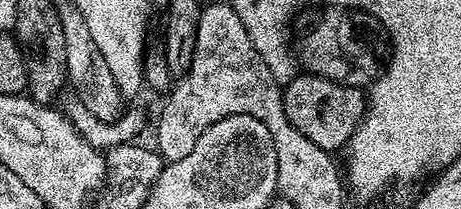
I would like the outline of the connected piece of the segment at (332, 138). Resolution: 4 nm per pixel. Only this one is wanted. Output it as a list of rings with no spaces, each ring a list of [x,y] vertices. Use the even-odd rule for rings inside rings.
[[[306,73],[296,74],[282,88],[285,117],[297,129],[297,133],[305,133],[313,145],[322,151],[341,152],[348,146],[354,131],[367,111],[369,102],[364,88],[341,85],[337,81],[329,81],[325,77],[317,77]]]

